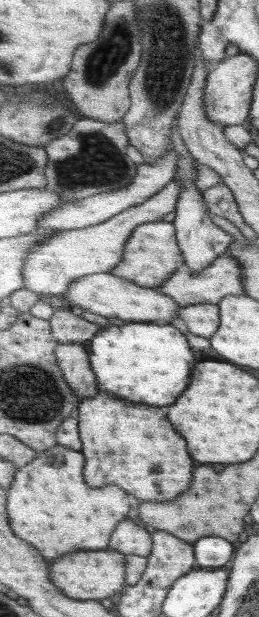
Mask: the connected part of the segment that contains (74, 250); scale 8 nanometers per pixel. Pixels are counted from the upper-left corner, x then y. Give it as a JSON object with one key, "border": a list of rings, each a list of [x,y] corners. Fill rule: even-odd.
{"border":[[[174,180],[157,195],[152,195],[142,204],[127,208],[126,211],[106,221],[83,229],[63,230],[47,238],[45,244],[41,242],[26,256],[26,262],[22,268],[23,280],[25,280],[23,289],[35,292],[35,294],[63,295],[75,279],[102,272],[109,273],[113,267],[122,262],[126,244],[130,236],[134,234],[135,228],[141,226],[140,224],[163,221],[163,216],[173,214],[182,194],[183,183]]]}

